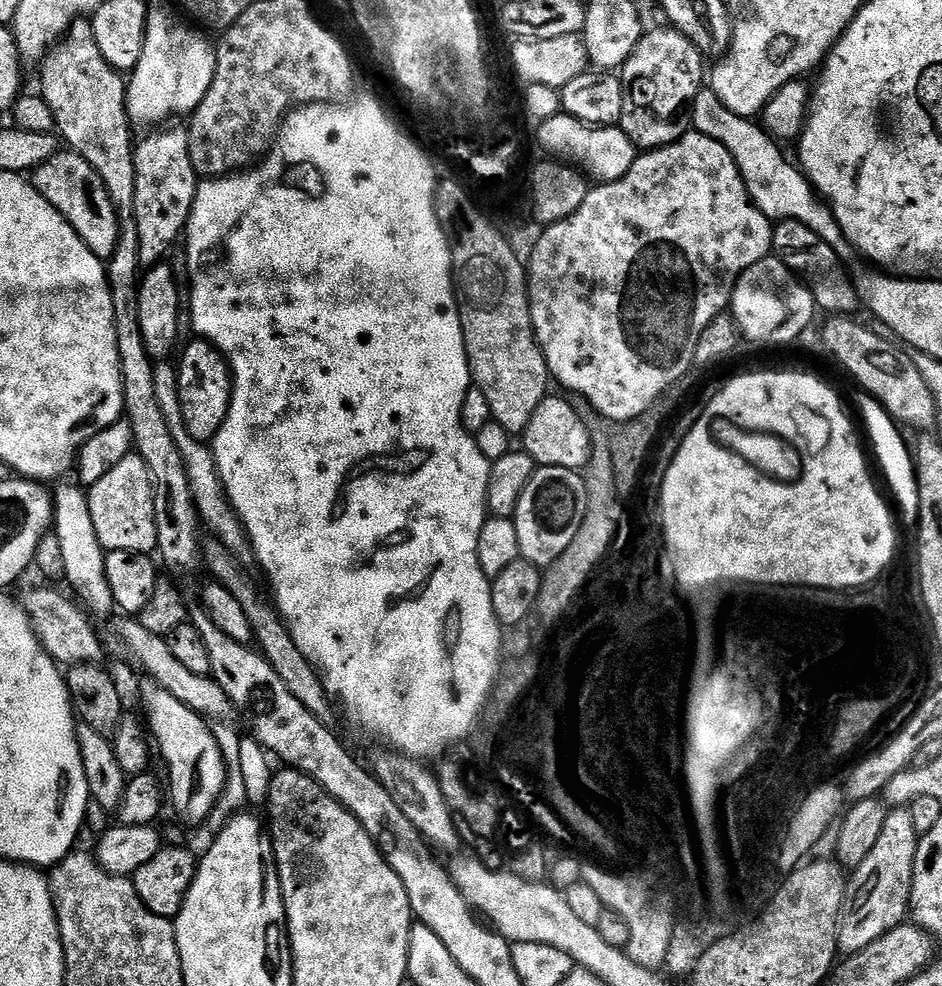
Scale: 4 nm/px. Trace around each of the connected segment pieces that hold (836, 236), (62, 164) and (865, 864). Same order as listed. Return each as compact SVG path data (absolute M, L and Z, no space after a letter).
M705 86L696 95L696 101L690 109L690 124L695 131L722 142L722 146L730 150L746 182L746 190L763 216L773 222L782 220L802 222L810 230L814 230L814 234L821 236L834 249L841 261L848 262L848 259L854 256L852 243L845 238L839 222L832 215L831 207L817 195L812 181L803 171L793 161L792 165L784 157L783 150L779 148L781 145L759 123L726 110L726 106L722 106L718 94L714 94L712 87Z
M61 150L54 153L44 164L39 164L31 173L30 182L63 214L66 222L82 238L82 242L99 260L109 261L116 249L116 239L120 237L120 215L108 191L106 182L82 158L71 150Z
M893 807L888 811L885 825L874 846L863 853L862 861L856 873L850 876L850 899L846 911L838 925L836 942L839 951L851 954L870 946L876 939L882 938L888 931L905 923L909 913L908 895L912 889L912 871L918 833L916 824L907 807Z

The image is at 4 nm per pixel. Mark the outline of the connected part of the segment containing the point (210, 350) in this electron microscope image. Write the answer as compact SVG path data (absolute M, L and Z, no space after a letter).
M192 338L178 363L178 387L184 421L194 438L205 442L215 438L217 430L228 417L233 383L227 358L209 340Z

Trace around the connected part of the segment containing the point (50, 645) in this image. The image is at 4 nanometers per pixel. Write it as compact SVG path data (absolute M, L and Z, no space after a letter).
M44 587L48 588L30 589L22 596L22 603L28 614L28 620L32 623L32 629L35 630L49 656L61 666L100 664L106 656L105 646L102 643L101 633L98 634L92 629L85 609L75 599L67 600L62 593L55 592L52 589L55 587Z

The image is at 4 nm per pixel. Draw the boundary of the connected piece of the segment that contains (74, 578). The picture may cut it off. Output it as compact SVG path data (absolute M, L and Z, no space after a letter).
M77 487L68 488L54 497L54 532L61 540L62 559L65 562L64 576L67 582L69 580L72 583L73 590L77 592L75 595L89 613L113 611L116 602L110 590L110 582L106 582L104 569L106 553L98 542L98 535L94 534L94 522L90 518L85 489Z

